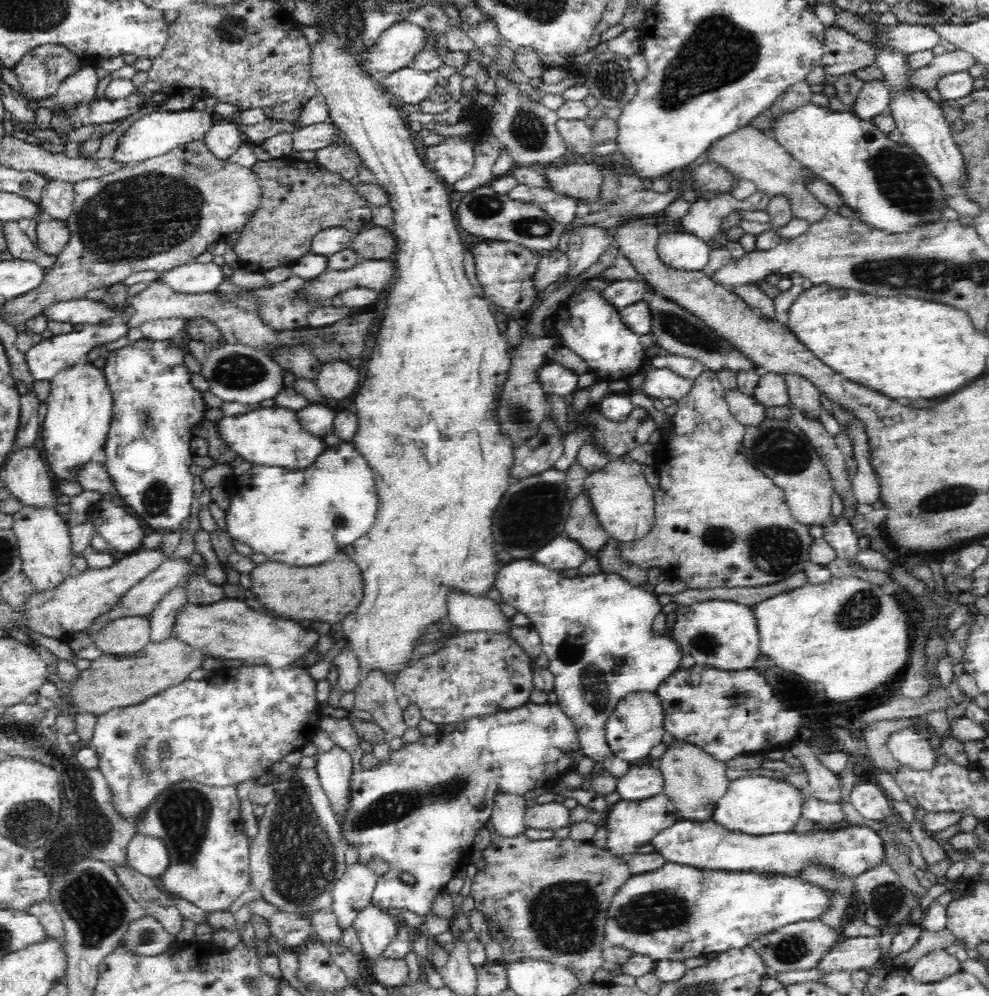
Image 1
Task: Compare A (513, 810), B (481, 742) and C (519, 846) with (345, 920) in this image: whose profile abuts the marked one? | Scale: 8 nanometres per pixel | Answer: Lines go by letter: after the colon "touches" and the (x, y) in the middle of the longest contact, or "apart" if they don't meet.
A: apart
B: touches (372, 888)
C: apart

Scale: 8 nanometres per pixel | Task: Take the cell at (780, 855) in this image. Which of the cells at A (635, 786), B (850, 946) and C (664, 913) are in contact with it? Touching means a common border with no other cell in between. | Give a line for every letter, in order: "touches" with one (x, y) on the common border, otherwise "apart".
A: apart
B: apart
C: touches (730, 870)

